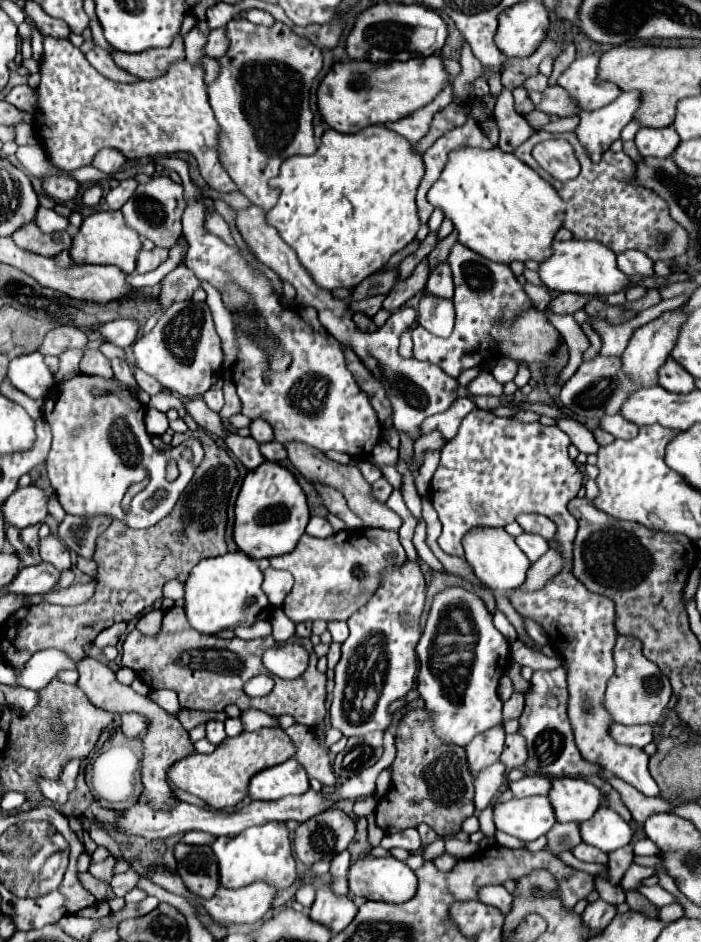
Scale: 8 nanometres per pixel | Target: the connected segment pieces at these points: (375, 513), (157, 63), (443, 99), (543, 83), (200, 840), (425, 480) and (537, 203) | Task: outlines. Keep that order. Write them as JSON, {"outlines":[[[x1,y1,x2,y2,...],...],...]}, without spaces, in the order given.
{"outlines":[[[298,442,286,444,286,450,288,450,288,456,290,456,290,462,294,464,294,468,296,468,302,476,306,476,308,480,314,478,314,480,318,480,318,482,322,482,322,484,328,484,328,486,340,490,340,492,344,494,346,502,348,502,348,508,364,522,364,526,370,526,370,528,384,528,384,530,398,530,398,528,402,526,402,518,400,518,396,512,392,512,386,504,378,502,378,500,374,500,374,498,370,496,370,484,362,478,362,474,360,474,360,470,358,470,356,466,352,466,352,464,344,466,344,464,332,462,332,460,328,460,320,450,314,450,314,448,310,448,310,446,306,446,306,444,298,444]],[[176,36,172,46,168,48,152,48,140,54,126,54,126,52,114,52,114,62,124,68,126,72,142,78,142,80,154,80,166,74,166,70,174,64,184,60,184,42,182,36]],[[444,92,438,94,438,98,434,98,434,102,430,102,430,106,422,106,422,110,410,114,410,118,402,118,394,124,386,124,386,128,398,132,400,136,404,136,406,140,410,140,412,144,418,142,418,138,428,130,432,116,442,110,444,106,448,106,452,102,452,92]],[[544,74,532,76,532,78,526,80,524,88,526,88,526,90,546,90,546,88,548,88,548,76,544,76]],[[186,832,186,834,182,836,182,842,186,842,186,844,200,844,200,846,212,844,214,840,216,840,216,836,206,834,206,832]],[[426,450,424,462,422,462,420,472,416,476,416,488,418,488,420,496,428,496,430,480,432,480,432,474,434,474,436,466,438,466,438,460,440,460,440,450]],[[462,148,452,152,440,178,430,188,428,200,452,220,460,244,502,264,514,260,544,262,554,234,564,222,564,202,558,192,532,168,500,148]]]}

